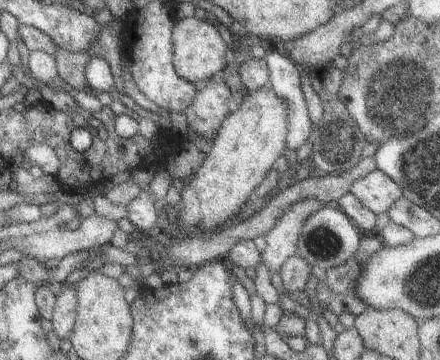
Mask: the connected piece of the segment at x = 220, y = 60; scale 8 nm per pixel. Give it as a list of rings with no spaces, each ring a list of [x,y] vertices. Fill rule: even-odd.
[[[185,17],[175,20],[171,31],[172,63],[175,74],[191,84],[213,75],[224,75],[230,46],[221,39],[217,29],[205,19]]]

